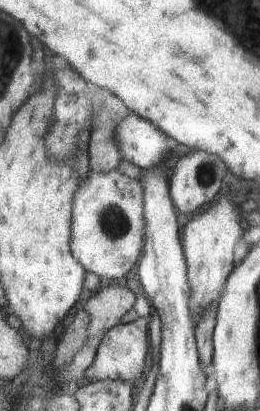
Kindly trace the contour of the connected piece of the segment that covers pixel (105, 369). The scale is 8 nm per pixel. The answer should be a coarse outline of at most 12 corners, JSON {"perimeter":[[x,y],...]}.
{"perimeter":[[148,320],[104,338],[87,380],[136,380],[148,366]]}

